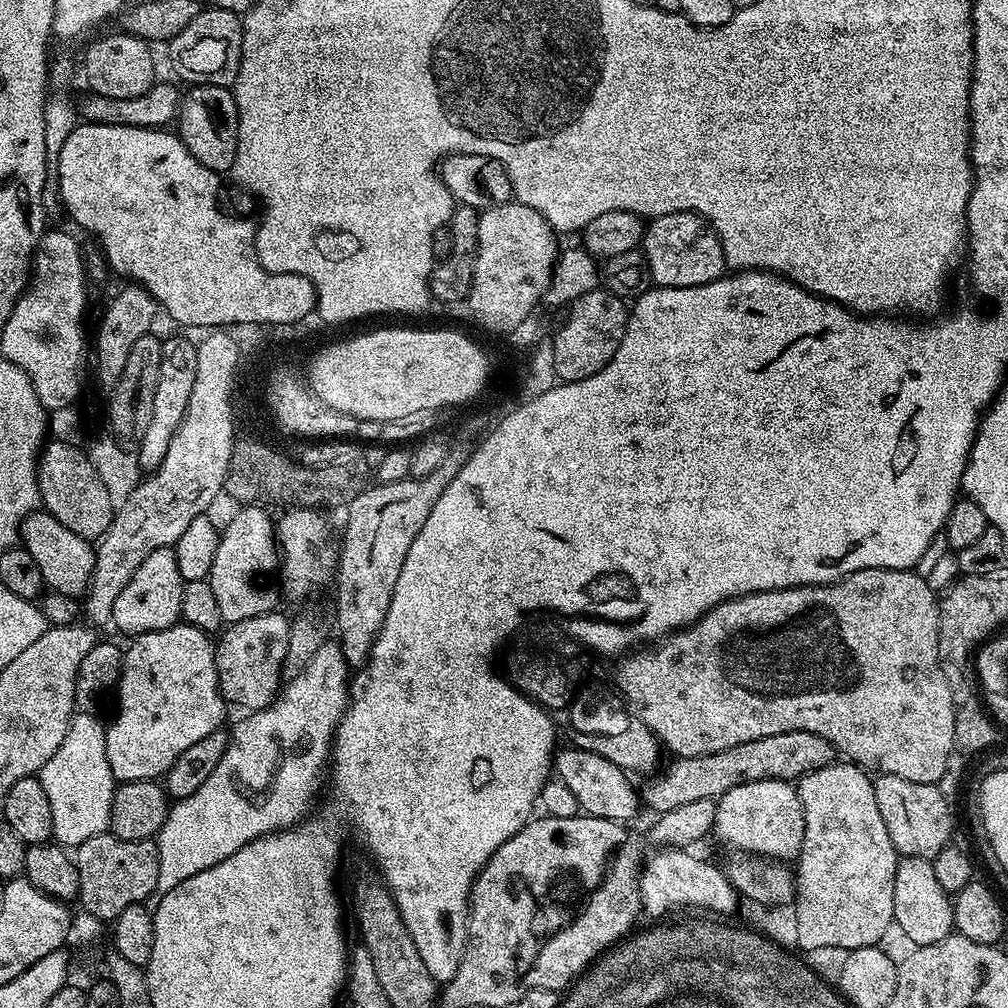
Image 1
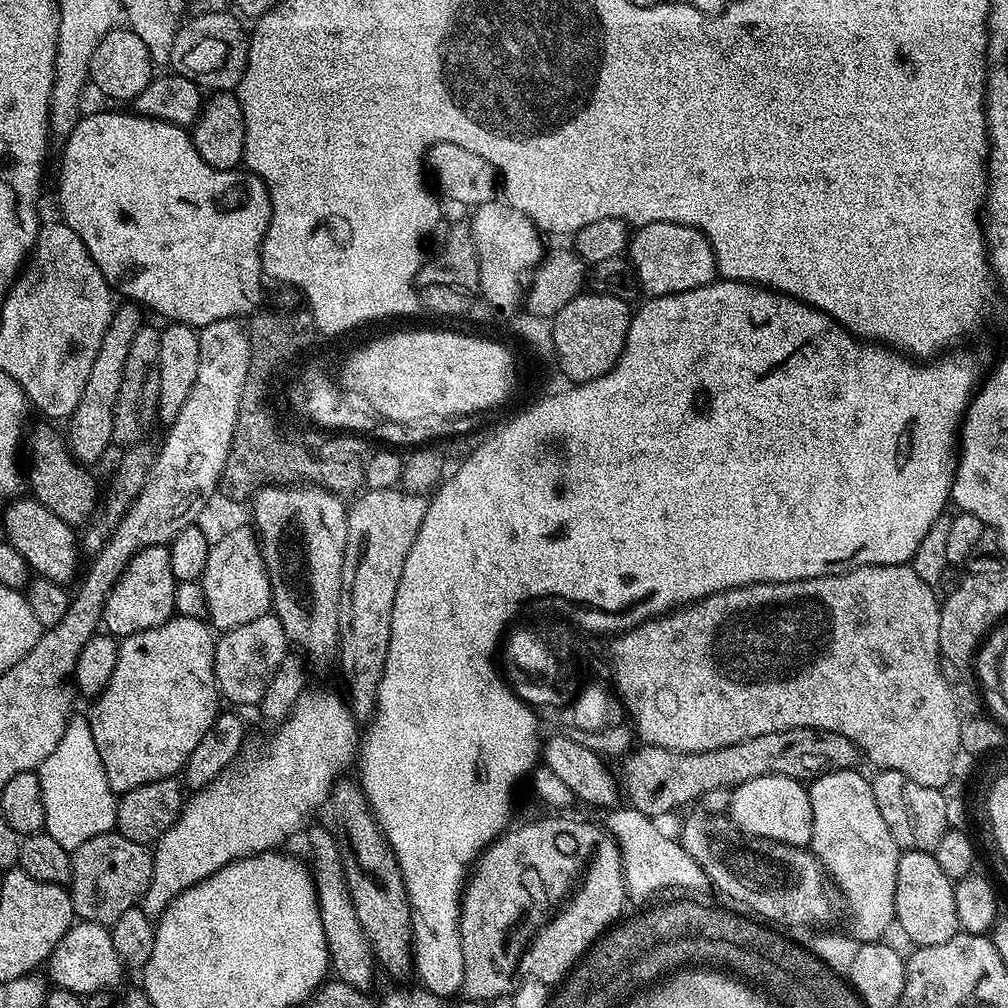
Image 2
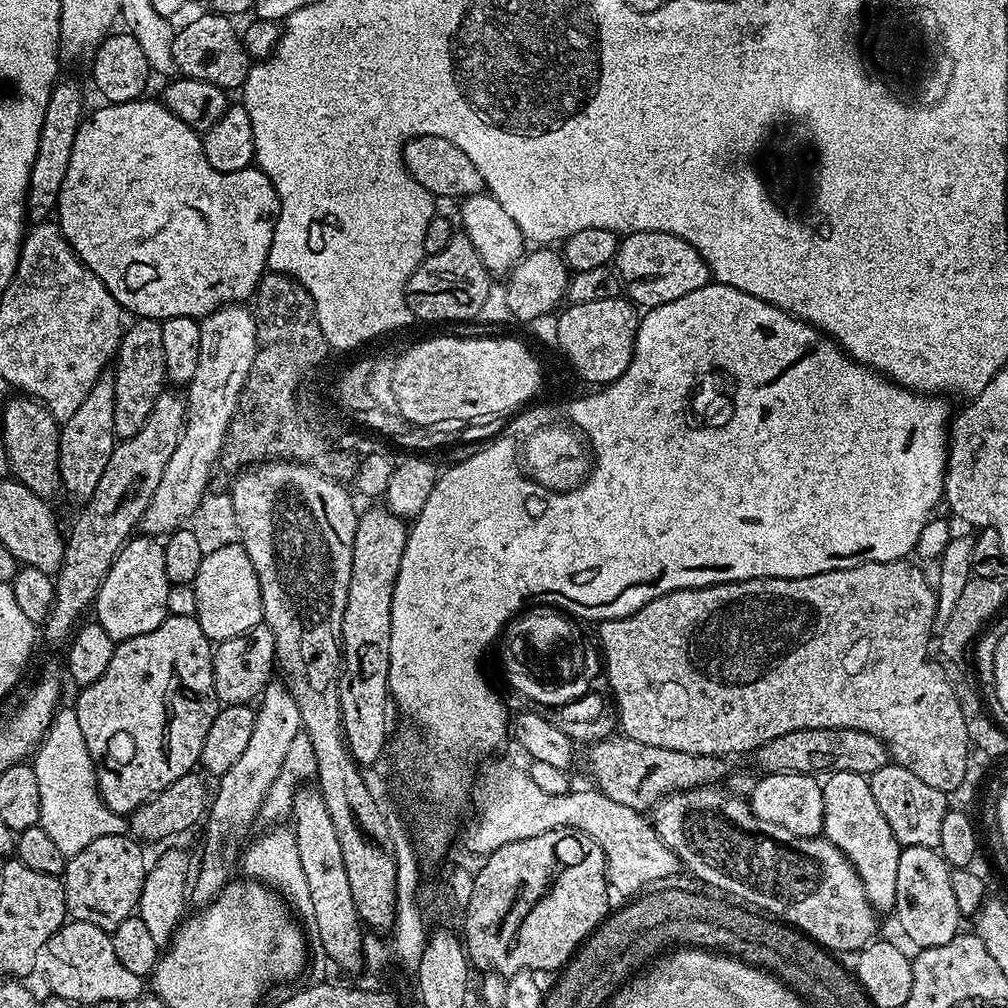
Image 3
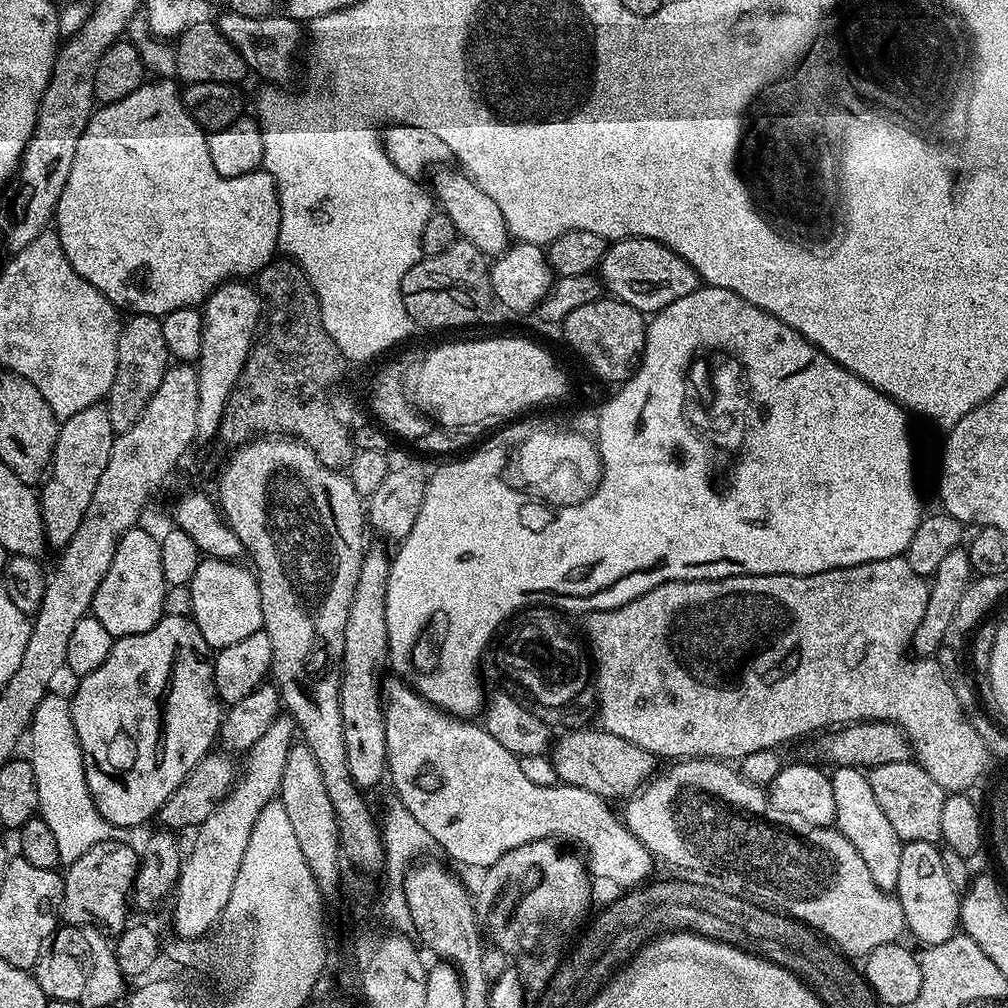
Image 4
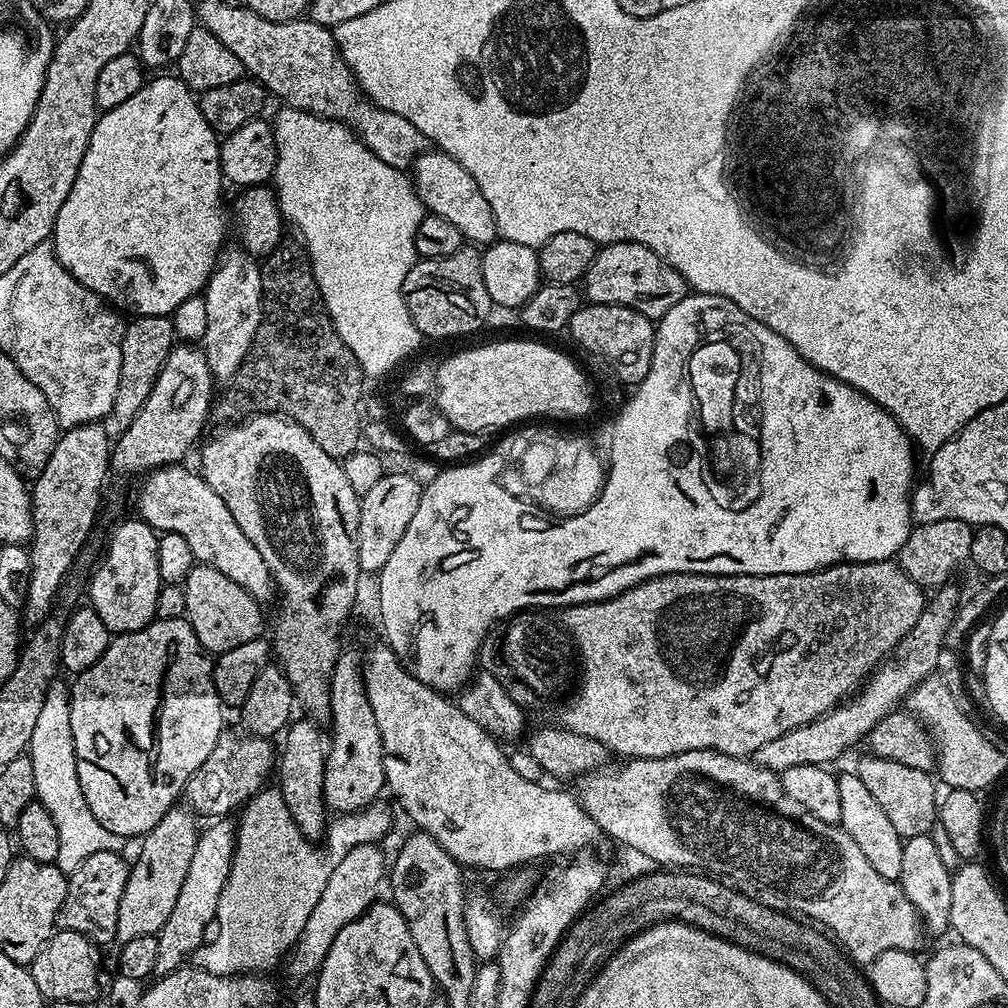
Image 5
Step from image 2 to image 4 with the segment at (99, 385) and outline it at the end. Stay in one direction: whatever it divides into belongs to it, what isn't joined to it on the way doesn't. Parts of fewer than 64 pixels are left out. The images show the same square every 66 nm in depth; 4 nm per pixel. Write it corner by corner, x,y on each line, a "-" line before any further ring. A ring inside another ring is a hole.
103,403
88,406
86,410
80,410
78,414
74,414
60,424
58,442
54,446
52,455
52,467
38,492
40,513
42,513
44,523
44,539
49,549
64,549
74,538
74,534
77,533
78,526
81,525
82,518
86,514
86,508
90,506
90,498
94,498
98,478
102,478
102,470
106,470
106,462
110,462
110,450
116,438
117,433
113,432
110,426
110,414

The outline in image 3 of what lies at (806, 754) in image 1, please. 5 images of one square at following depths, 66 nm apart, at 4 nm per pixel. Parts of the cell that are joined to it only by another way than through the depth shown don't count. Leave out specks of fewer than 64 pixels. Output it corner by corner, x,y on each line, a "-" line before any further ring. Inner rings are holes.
811,728
810,730
790,730
790,734
782,734
779,738
770,738
770,742
761,744
754,752
756,764
764,774
789,772
790,774
806,774
816,776
833,772
849,772
869,777
874,770
882,770
890,762
888,745
874,734
866,734
862,730
846,730
845,728
-
613,734
604,740
587,745
584,760
592,775
595,787
606,798
614,798
630,810
647,813
672,792
684,792
688,788
702,788
723,781
730,771
729,761
722,756
682,754
682,750
662,750
662,746
646,746
646,742
634,742
634,738

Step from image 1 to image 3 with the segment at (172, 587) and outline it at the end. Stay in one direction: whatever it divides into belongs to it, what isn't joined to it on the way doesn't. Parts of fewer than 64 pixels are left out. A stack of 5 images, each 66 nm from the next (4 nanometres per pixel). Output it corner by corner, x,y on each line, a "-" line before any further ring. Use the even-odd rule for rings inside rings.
133,535
124,545
124,549
116,556
116,561
110,566
110,570
98,590
94,601
95,623
100,624
102,630
106,630
106,634
110,634
110,638
117,642
138,638
138,634
150,634
150,630
158,630
158,626
162,626
162,622
169,615
166,606
169,587
163,543
155,536

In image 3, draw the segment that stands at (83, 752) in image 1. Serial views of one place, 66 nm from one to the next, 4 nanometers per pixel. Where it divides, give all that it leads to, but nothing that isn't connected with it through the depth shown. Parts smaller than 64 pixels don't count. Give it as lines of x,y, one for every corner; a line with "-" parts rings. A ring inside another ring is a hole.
80,732
70,742
44,742
42,747
46,750
46,774
38,782
38,794
42,798
39,827
50,834
50,839
67,858
86,850
98,834
96,820
106,816
104,799
100,797
100,787
96,784
96,768
92,764
90,750
86,750
86,738
82,738

